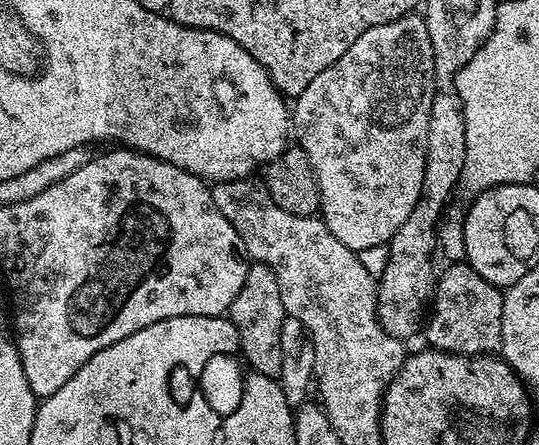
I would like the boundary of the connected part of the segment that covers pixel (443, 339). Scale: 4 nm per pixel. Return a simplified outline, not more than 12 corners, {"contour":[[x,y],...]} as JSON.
{"contour":[[465,261],[436,281],[433,350],[495,354],[504,293]]}

